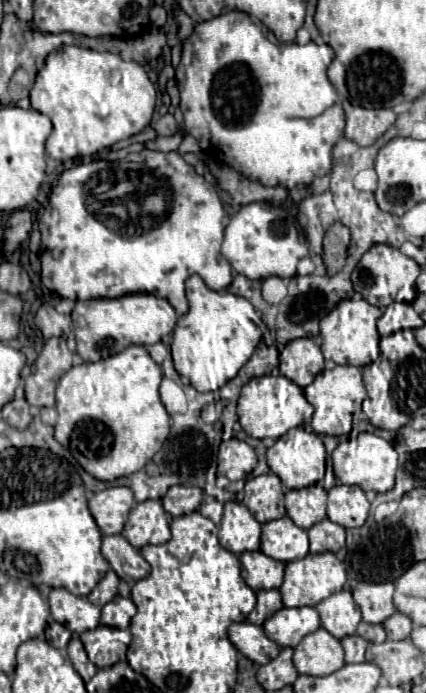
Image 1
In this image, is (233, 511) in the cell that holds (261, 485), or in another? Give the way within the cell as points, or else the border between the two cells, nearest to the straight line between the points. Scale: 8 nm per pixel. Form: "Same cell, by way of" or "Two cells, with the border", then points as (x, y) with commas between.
Two cells, with the border (240, 499), (246, 505), (246, 508), (248, 508), (250, 514), (252, 514), (252, 516), (256, 518), (256, 520), (261, 525)

